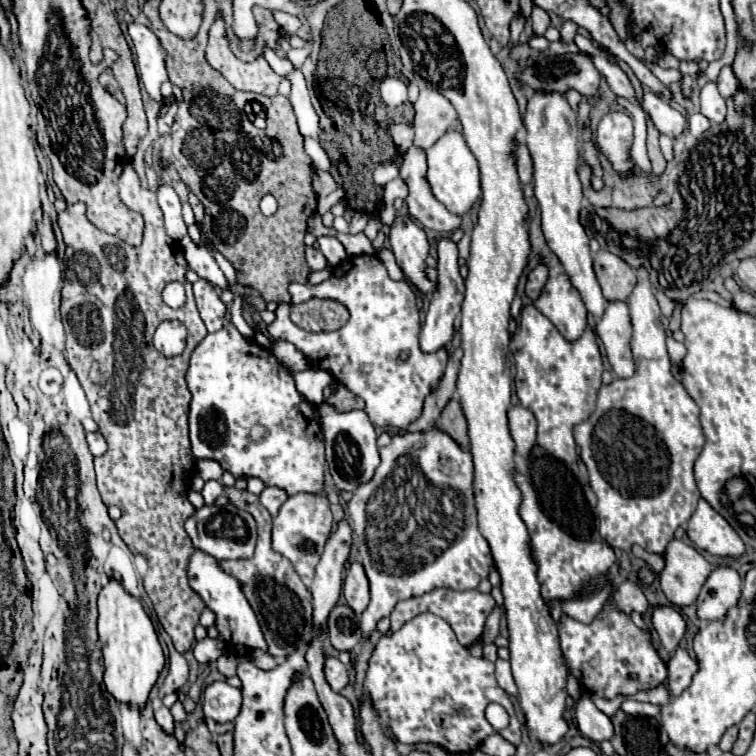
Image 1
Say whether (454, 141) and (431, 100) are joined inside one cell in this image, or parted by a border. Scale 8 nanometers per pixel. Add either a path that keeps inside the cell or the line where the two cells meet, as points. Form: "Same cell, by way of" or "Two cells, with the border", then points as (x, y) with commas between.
Two cells, with the border (425, 151), (428, 151), (428, 148), (431, 148), (449, 129), (454, 127)

